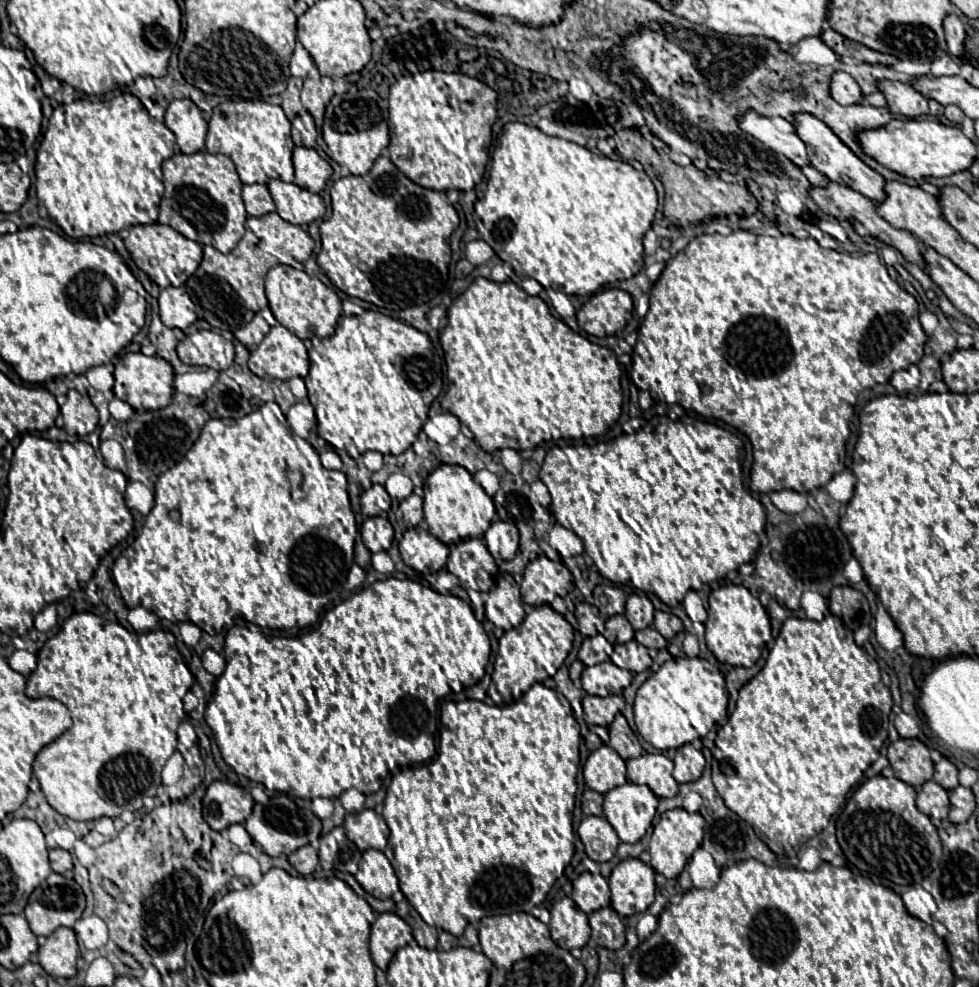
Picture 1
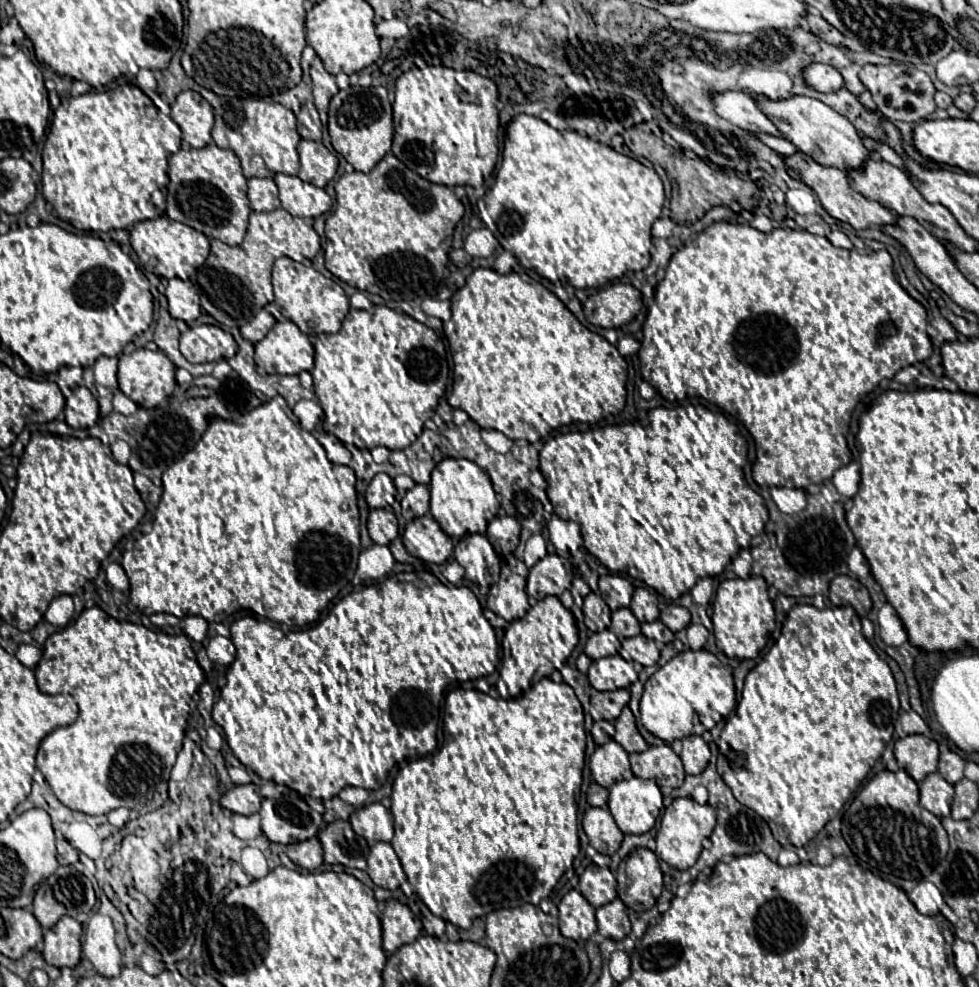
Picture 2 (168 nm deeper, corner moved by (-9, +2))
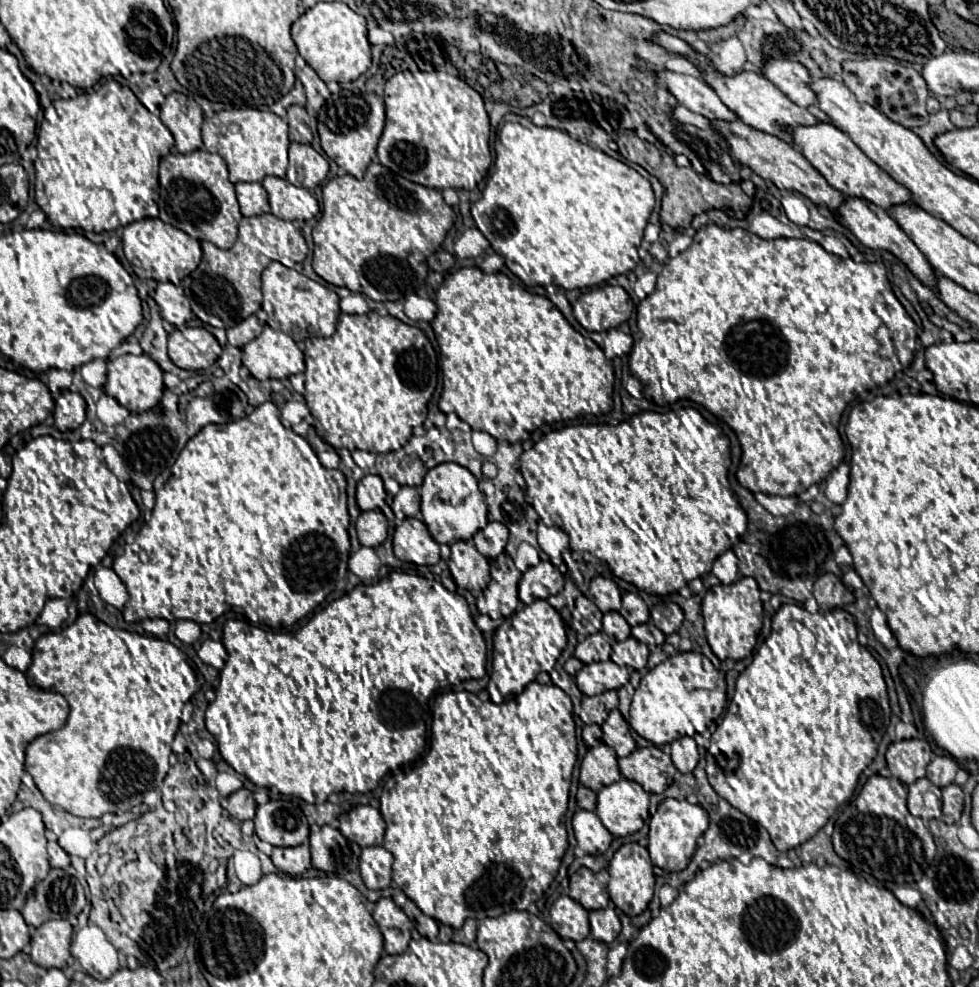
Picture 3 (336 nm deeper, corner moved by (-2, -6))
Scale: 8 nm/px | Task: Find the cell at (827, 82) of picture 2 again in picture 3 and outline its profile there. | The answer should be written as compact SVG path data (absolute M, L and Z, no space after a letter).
M767 57L763 61L761 71L773 85L777 85L799 107L809 107L815 103L815 93L807 89L807 81L811 81L811 75L803 65L789 59Z

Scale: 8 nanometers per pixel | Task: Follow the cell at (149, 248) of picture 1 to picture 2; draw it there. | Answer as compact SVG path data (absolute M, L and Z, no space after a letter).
M166 215L150 221L140 221L134 225L130 233L130 245L140 257L140 263L144 269L152 271L154 275L172 279L178 277L182 280L189 280L198 270L200 265L204 265L208 253L210 253L210 243L204 233L198 233L190 229L184 223L172 221Z

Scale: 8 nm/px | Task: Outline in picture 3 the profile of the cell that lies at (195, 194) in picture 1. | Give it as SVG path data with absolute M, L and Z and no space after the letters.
M197 149L193 153L171 153L159 167L159 219L185 231L197 241L209 241L219 249L231 249L241 221L235 187L227 177L227 165L217 153Z

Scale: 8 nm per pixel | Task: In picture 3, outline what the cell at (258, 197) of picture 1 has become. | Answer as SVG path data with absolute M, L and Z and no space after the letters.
M237 183L235 191L237 191L237 201L241 205L241 213L245 217L269 211L267 191L263 189L261 183Z

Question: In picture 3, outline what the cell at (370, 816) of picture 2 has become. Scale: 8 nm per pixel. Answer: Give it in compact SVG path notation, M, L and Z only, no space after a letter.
M355 805L339 815L339 831L361 847L381 845L385 835L385 821L379 809L371 805Z

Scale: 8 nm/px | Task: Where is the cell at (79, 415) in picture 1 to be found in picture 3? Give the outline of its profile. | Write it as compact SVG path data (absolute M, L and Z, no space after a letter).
M63 391L55 401L55 427L59 431L73 431L85 421L85 399L79 393Z

